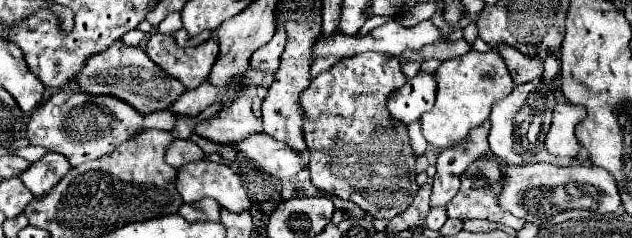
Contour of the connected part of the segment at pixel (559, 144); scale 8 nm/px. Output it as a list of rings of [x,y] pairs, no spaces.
[[[557,103],[553,109],[551,129],[545,137],[545,147],[553,155],[575,157],[580,149],[580,144],[575,137],[576,125],[584,119],[586,110],[582,106],[571,103]]]

